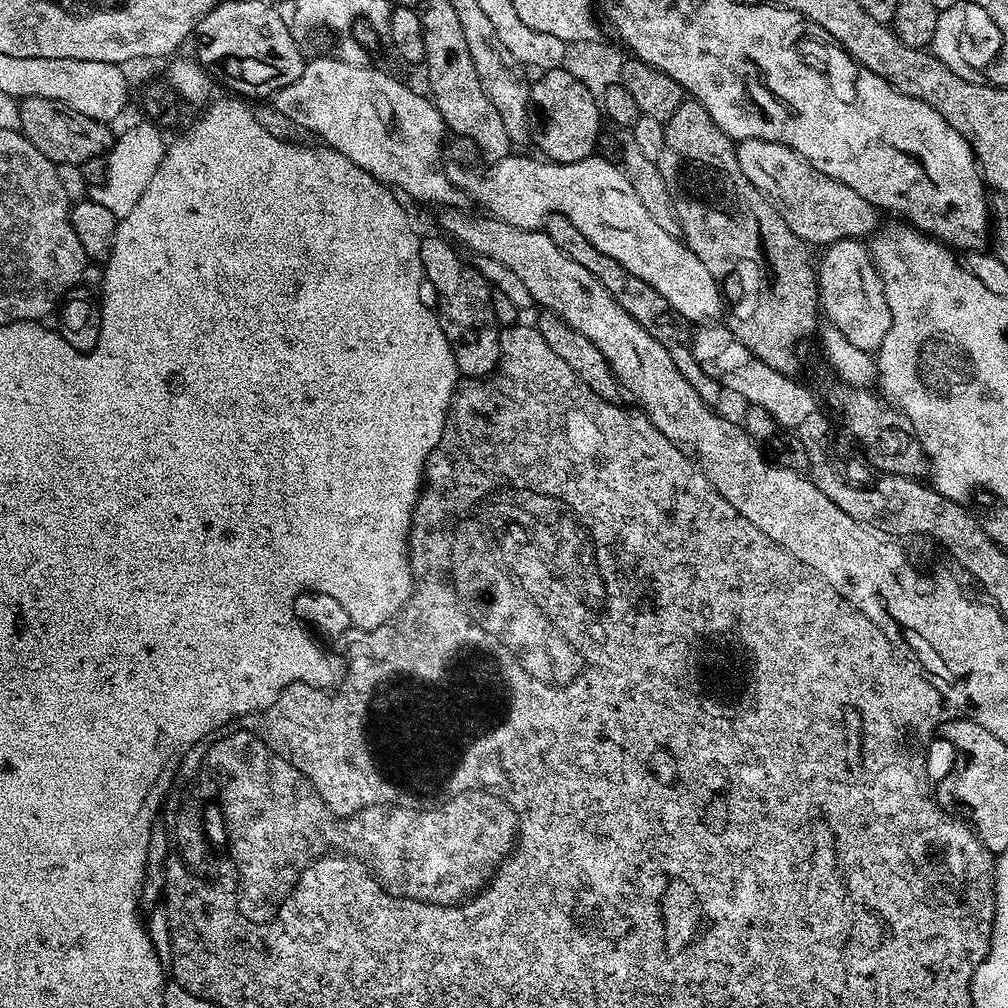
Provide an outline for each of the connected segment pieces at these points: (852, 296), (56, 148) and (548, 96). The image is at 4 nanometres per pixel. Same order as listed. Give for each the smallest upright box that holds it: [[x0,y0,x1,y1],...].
[[818,240,892,353],[19,96,114,165],[528,66,602,164]]

